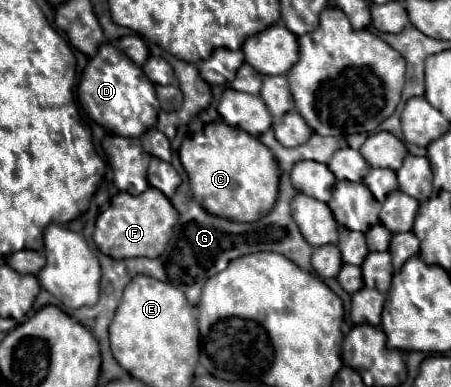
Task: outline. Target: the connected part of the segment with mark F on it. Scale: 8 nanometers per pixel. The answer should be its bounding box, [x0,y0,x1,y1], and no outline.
[95,189,179,259]

